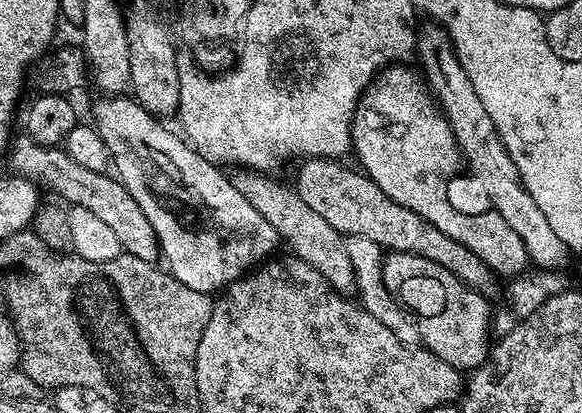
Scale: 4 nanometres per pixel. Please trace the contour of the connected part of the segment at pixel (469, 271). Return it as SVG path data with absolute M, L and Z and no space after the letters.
M314 156L300 161L297 168L295 187L299 198L316 210L330 226L335 226L341 235L371 238L383 250L389 252L406 252L419 258L427 258L431 262L439 262L443 270L451 270L459 282L473 288L482 296L492 297L493 287L499 283L498 277L482 260L475 258L467 246L455 242L455 238L447 238L439 226L431 226L415 210L407 210L407 206L399 206L399 202L391 202L375 182L356 167L348 168L345 162L337 158Z

